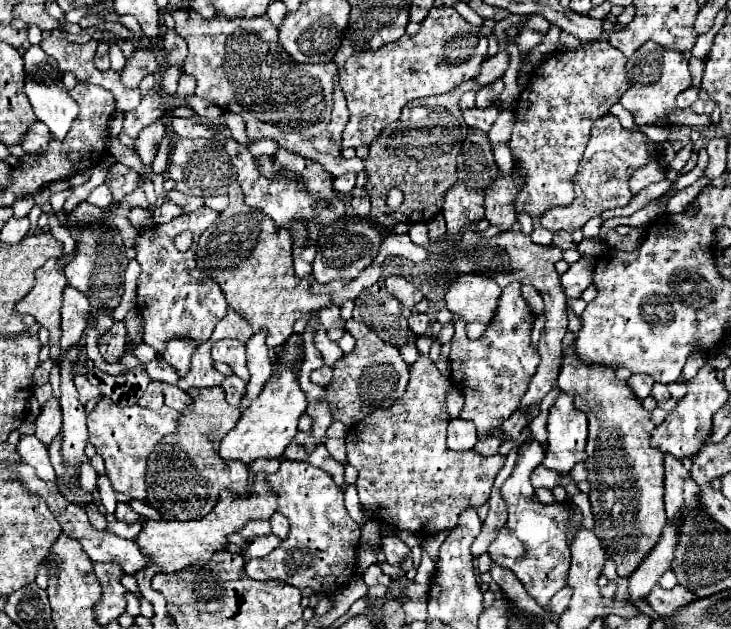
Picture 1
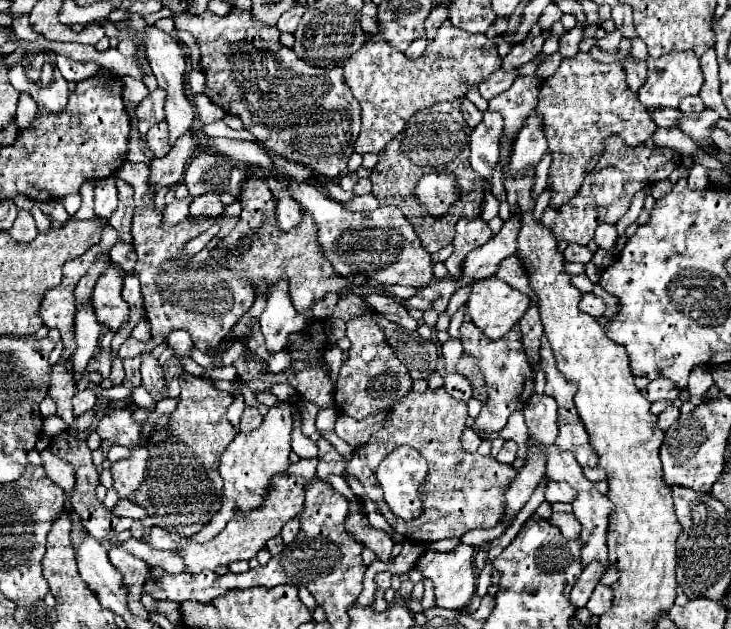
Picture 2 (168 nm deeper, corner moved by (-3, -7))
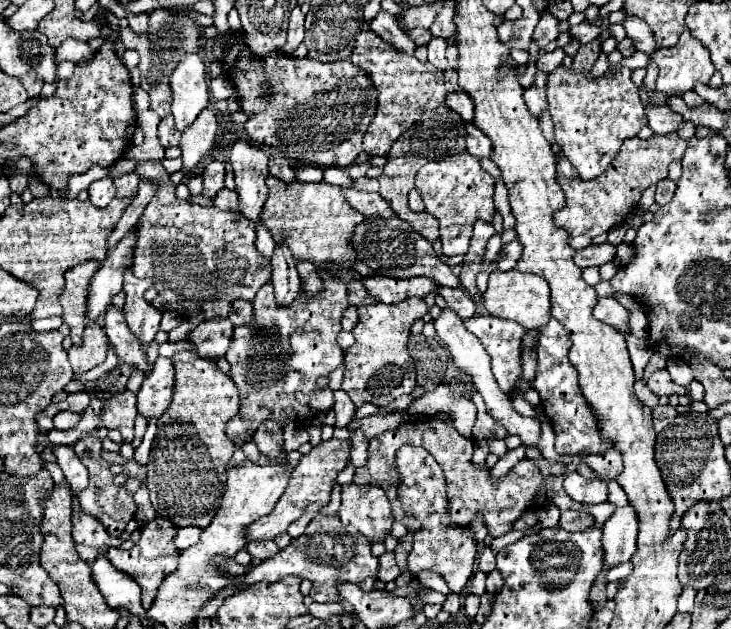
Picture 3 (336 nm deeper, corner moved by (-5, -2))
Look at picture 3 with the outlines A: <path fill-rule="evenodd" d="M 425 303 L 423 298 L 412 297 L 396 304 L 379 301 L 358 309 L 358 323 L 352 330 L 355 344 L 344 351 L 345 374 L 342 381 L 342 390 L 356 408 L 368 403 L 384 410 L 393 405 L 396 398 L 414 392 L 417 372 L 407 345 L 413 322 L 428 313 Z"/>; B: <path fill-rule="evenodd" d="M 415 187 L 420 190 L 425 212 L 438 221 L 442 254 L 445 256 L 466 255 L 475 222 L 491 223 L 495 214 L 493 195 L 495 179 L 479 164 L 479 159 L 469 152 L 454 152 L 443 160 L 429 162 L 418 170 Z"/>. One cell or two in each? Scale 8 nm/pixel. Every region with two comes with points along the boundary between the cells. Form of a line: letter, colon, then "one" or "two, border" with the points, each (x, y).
A: one
B: one

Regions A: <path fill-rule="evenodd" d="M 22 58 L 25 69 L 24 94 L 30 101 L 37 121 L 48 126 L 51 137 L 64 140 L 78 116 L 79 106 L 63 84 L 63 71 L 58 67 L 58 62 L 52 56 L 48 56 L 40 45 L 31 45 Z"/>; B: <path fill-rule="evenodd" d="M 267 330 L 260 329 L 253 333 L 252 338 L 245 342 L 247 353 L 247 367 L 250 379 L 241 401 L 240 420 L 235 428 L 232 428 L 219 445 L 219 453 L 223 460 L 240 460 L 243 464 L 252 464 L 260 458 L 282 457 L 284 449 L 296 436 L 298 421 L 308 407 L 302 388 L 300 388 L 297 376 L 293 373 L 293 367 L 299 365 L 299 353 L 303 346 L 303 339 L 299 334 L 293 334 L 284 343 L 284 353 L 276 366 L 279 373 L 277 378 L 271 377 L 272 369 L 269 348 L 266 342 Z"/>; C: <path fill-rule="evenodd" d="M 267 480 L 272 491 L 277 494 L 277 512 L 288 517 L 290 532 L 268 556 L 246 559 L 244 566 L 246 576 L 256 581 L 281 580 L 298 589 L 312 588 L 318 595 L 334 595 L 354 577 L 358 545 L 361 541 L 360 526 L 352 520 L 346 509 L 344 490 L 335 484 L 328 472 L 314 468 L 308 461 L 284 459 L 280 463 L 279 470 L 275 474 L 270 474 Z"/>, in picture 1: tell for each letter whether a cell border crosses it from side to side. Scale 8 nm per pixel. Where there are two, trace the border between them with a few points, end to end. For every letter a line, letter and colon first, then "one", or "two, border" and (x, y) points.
A: one
B: two, border (271, 378), (247, 406), (241, 409)
C: one

